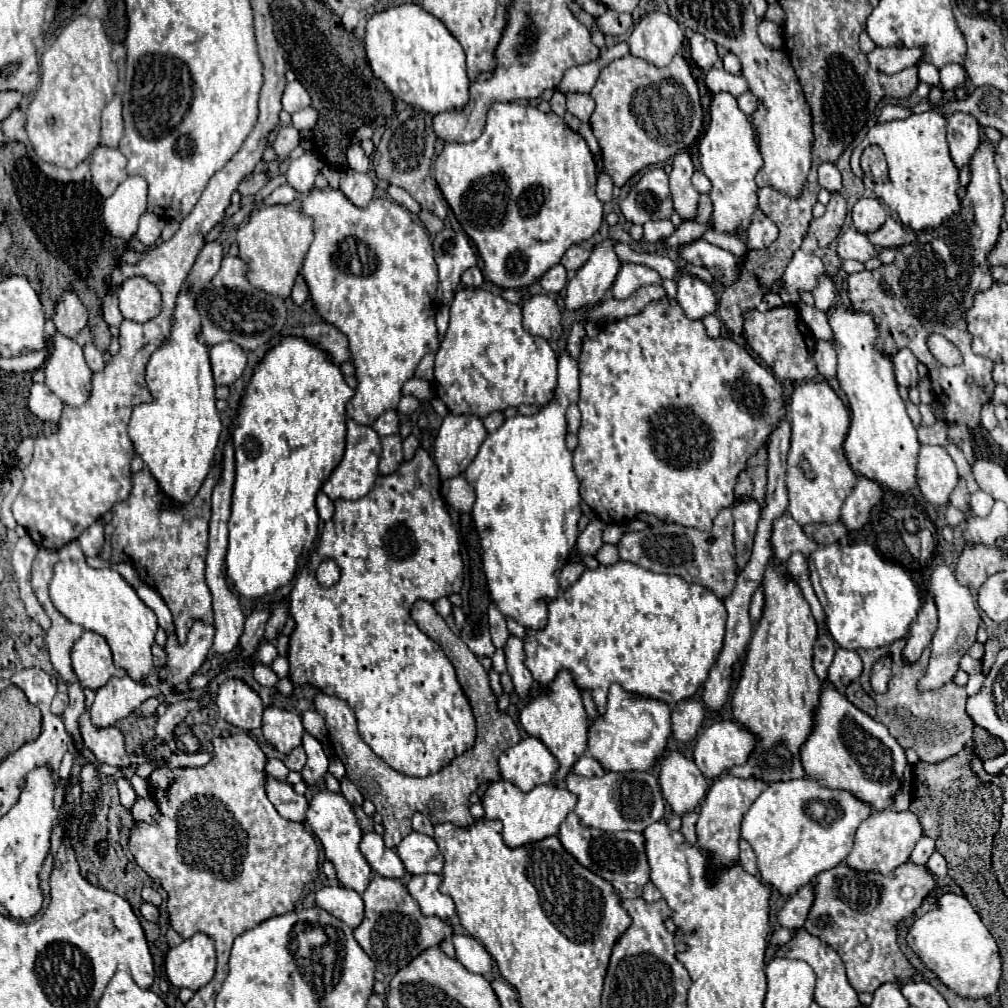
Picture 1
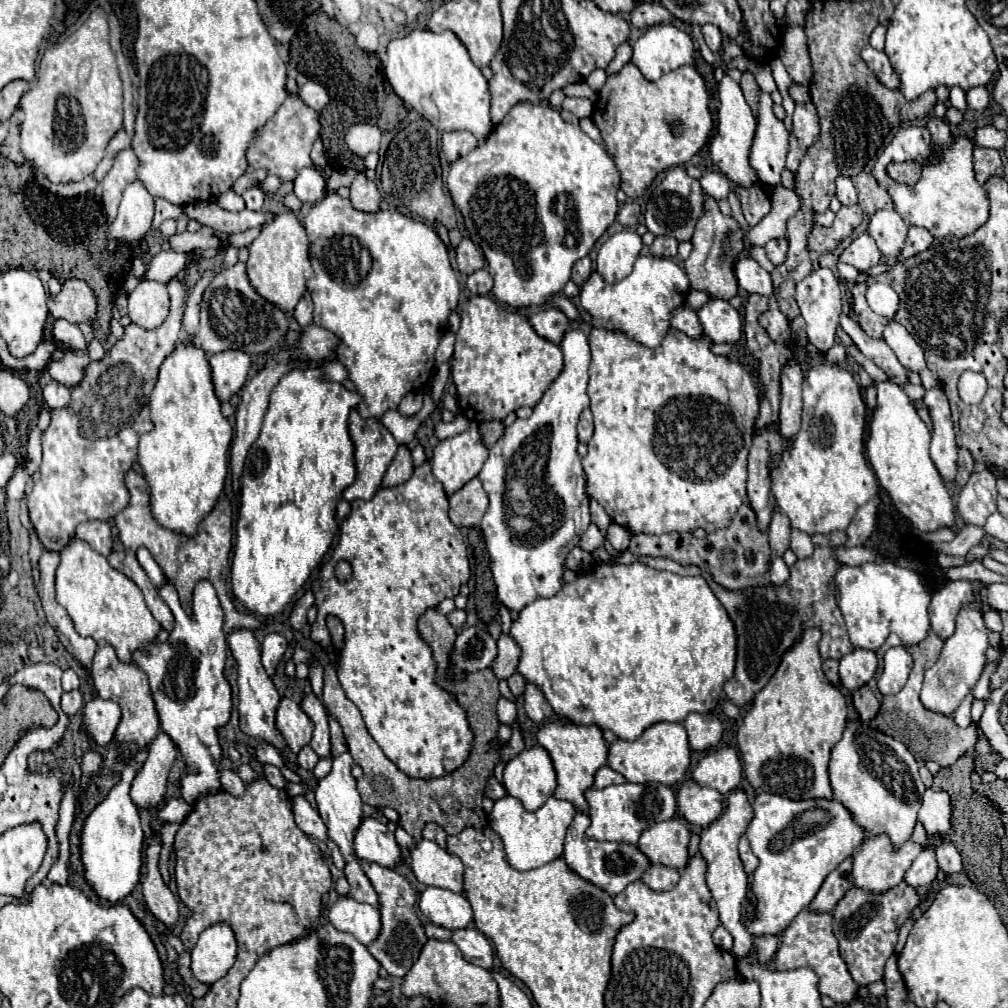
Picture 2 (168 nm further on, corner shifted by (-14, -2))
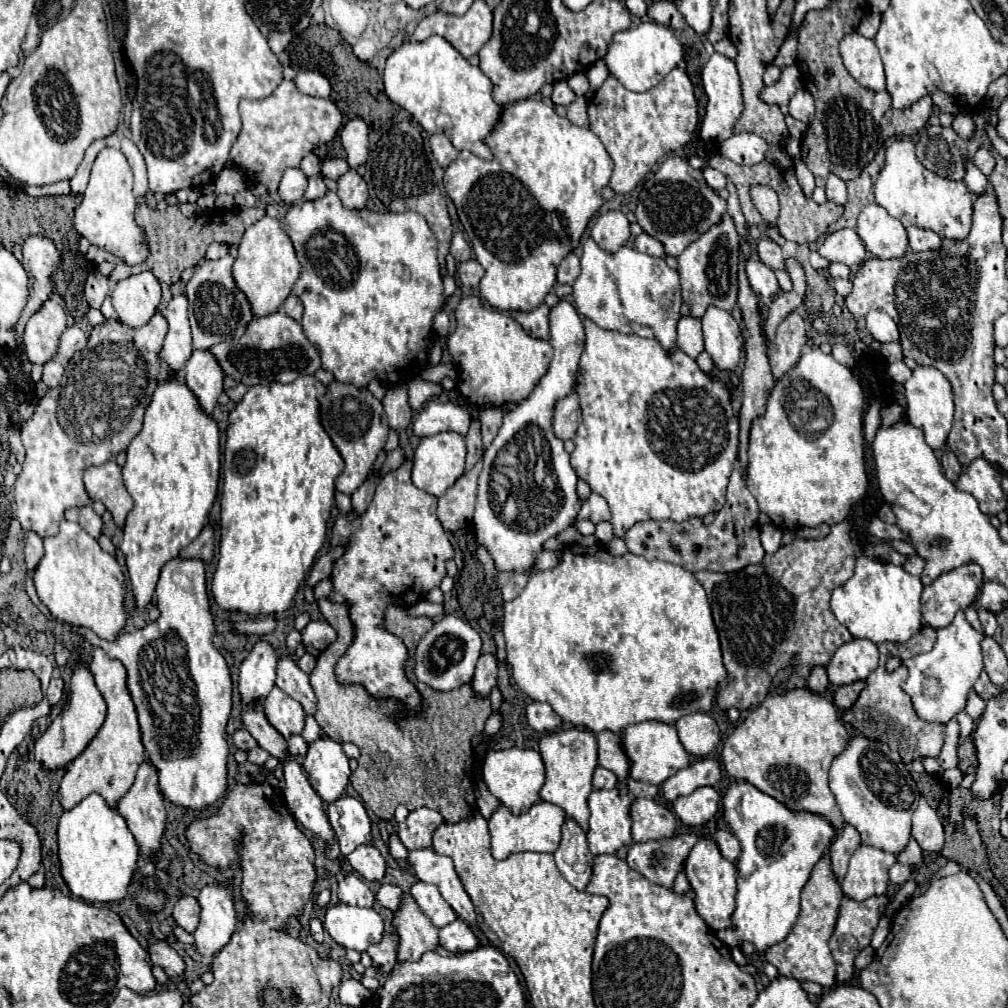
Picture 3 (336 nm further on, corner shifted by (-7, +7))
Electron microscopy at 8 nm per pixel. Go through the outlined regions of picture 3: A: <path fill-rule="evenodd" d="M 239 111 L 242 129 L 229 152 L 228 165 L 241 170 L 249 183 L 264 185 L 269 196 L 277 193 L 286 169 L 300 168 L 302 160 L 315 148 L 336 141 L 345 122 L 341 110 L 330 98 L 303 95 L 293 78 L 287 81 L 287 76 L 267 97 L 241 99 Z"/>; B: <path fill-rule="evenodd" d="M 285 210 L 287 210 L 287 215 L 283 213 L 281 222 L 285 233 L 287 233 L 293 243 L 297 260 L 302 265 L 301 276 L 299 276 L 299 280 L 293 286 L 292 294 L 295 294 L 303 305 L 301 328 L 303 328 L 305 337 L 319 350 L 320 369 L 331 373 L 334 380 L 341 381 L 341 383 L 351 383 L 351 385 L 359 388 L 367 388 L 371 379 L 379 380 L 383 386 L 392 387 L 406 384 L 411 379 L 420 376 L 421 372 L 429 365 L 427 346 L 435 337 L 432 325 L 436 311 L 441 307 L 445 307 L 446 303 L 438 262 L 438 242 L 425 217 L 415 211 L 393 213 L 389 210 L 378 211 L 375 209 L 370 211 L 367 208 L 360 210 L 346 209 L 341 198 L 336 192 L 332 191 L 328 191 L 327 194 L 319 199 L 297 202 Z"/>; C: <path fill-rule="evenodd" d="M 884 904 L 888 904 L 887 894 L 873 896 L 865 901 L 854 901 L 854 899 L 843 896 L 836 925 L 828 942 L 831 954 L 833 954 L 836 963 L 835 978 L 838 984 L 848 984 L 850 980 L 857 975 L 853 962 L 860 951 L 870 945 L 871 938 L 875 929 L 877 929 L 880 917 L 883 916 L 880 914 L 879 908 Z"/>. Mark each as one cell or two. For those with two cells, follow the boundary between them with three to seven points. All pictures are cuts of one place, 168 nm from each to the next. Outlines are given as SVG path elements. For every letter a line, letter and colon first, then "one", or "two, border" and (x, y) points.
A: one
B: one
C: one

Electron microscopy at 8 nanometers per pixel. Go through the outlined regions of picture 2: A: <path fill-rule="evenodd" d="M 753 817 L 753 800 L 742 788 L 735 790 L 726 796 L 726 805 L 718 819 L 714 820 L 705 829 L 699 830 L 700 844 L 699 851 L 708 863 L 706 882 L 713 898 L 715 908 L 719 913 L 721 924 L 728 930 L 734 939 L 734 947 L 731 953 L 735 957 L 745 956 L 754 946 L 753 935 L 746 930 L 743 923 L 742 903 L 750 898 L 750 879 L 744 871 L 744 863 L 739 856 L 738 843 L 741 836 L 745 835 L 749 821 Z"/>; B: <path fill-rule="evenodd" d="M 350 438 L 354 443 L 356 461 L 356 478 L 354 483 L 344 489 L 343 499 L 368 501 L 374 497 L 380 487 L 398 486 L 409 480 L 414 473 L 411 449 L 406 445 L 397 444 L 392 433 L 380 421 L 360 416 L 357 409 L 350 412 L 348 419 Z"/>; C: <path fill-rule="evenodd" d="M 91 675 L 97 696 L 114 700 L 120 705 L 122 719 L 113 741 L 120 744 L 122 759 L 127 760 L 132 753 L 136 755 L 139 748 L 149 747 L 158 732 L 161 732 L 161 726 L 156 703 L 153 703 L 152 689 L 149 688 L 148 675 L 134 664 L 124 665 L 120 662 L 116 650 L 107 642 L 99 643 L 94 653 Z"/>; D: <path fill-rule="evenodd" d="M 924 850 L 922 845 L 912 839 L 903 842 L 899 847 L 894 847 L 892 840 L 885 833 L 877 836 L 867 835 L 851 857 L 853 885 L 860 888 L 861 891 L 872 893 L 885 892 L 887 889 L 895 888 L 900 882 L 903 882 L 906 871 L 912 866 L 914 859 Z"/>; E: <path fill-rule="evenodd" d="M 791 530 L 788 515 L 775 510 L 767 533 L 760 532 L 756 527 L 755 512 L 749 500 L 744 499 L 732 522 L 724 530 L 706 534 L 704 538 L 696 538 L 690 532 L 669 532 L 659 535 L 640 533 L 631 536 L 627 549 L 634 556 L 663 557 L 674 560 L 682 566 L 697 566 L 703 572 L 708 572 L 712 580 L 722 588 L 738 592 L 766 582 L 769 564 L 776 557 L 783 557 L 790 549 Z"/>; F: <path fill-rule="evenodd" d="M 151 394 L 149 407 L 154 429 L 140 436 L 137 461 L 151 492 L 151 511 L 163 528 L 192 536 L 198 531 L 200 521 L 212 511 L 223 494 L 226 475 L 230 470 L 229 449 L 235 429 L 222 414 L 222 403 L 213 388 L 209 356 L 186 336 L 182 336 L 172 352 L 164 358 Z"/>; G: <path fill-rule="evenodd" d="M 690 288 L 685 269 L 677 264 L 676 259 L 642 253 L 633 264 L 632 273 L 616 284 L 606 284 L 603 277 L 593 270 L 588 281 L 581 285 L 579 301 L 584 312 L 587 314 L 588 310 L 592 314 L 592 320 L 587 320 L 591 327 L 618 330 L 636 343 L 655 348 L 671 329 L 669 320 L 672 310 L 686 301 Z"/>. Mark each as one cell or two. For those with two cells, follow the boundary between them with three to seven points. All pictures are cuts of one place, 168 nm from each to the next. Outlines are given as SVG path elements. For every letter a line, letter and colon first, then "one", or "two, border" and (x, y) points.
A: one
B: two, border (399, 445), (381, 480), (382, 486)
C: one
D: one
E: two, border (767, 533), (770, 550), (769, 563)
F: one
G: one

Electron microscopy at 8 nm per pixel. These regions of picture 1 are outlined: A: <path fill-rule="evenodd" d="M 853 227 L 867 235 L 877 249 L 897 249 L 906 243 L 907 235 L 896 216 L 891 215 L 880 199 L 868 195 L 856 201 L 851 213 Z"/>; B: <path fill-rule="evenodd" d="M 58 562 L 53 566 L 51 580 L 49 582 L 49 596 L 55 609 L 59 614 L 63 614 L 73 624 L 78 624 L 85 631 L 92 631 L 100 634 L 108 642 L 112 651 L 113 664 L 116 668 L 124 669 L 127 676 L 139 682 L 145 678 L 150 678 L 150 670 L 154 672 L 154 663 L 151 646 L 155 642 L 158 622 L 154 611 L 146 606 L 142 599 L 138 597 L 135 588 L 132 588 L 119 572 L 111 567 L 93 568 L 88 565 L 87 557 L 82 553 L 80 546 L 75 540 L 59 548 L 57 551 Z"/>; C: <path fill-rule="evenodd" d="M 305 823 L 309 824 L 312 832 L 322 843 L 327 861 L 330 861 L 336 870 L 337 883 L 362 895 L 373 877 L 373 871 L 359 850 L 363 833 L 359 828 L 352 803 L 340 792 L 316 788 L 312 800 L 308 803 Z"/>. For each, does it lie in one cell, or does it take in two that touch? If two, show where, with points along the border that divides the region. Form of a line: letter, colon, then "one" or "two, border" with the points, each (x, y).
A: two, border (890, 214), (876, 231), (867, 235)
B: one
C: one

